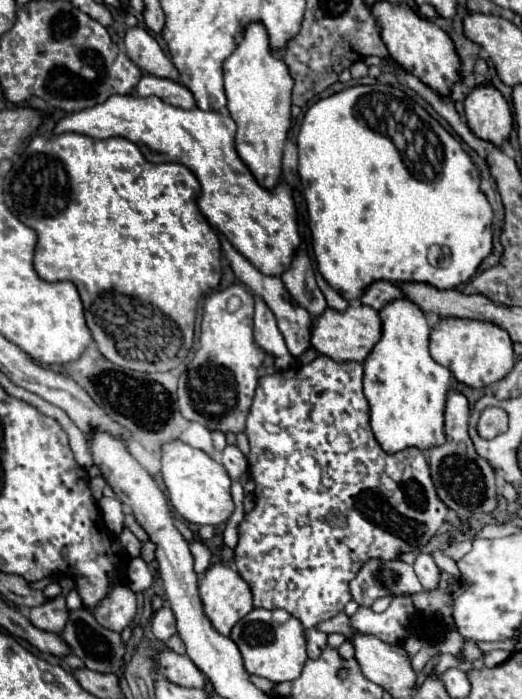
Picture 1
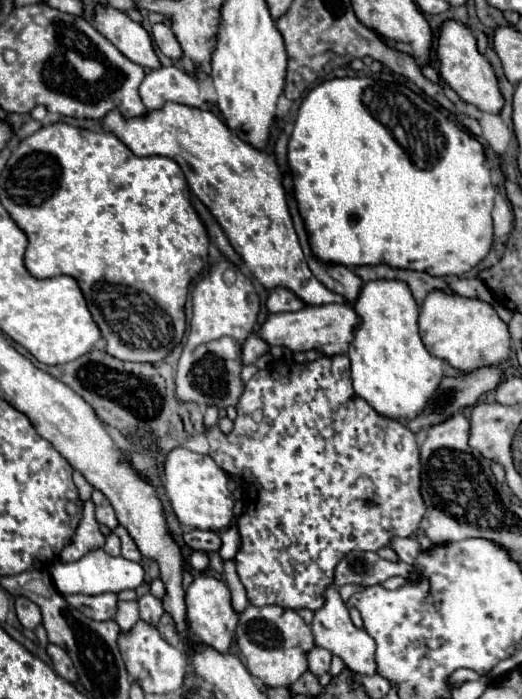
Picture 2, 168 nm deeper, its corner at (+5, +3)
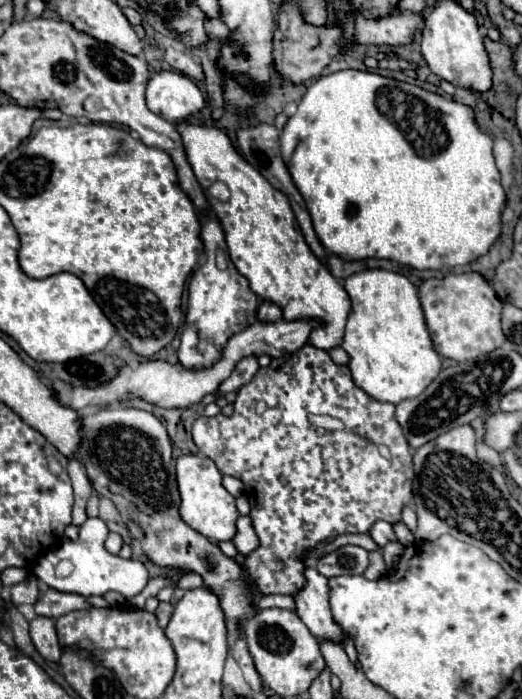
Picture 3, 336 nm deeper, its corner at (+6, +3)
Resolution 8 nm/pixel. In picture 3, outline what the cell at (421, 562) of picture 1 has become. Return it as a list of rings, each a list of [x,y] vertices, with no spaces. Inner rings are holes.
[[[376,521],[376,523],[370,527],[368,535],[374,539],[374,543],[376,543],[378,547],[384,547],[388,541],[394,541],[394,529],[392,529],[392,525],[386,523],[386,521]]]

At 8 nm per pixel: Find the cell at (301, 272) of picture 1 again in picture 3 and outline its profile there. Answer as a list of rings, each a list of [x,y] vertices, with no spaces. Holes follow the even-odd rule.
[[[262,303],[258,307],[258,321],[264,321],[264,323],[272,323],[272,321],[278,321],[282,319],[282,309],[274,303]]]

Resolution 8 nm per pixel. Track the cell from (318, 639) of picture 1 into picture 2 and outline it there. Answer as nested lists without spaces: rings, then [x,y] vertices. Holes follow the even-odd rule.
[[[315,645],[309,653],[307,653],[307,659],[309,659],[309,671],[315,673],[315,675],[321,675],[325,671],[329,671],[329,665],[331,665],[331,653],[319,645]]]

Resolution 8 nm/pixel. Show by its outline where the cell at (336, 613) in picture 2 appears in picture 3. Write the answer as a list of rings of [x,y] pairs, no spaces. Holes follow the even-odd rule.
[[[312,567],[304,569],[304,577],[306,585],[292,595],[296,603],[296,615],[318,641],[332,639],[336,643],[342,643],[342,629],[338,627],[338,623],[334,623],[330,615],[330,603],[326,599],[328,579]]]

